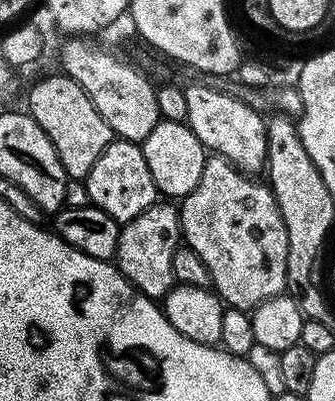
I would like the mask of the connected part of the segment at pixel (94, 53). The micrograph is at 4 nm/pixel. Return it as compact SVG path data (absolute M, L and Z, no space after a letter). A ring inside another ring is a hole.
M72 35L64 39L63 49L59 52L59 64L65 75L97 106L97 114L109 122L109 126L120 140L141 142L149 138L153 126L161 119L157 110L156 85L147 81L147 76L139 68L134 68L123 56L118 56L111 48L98 44L98 39L86 35Z

